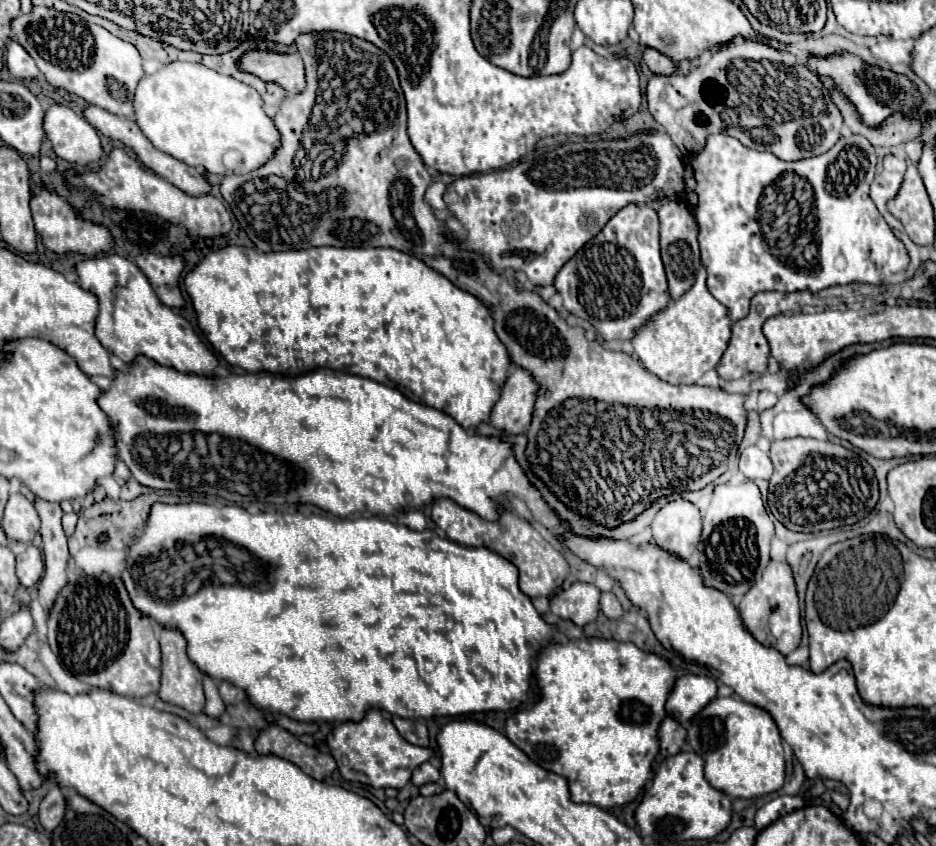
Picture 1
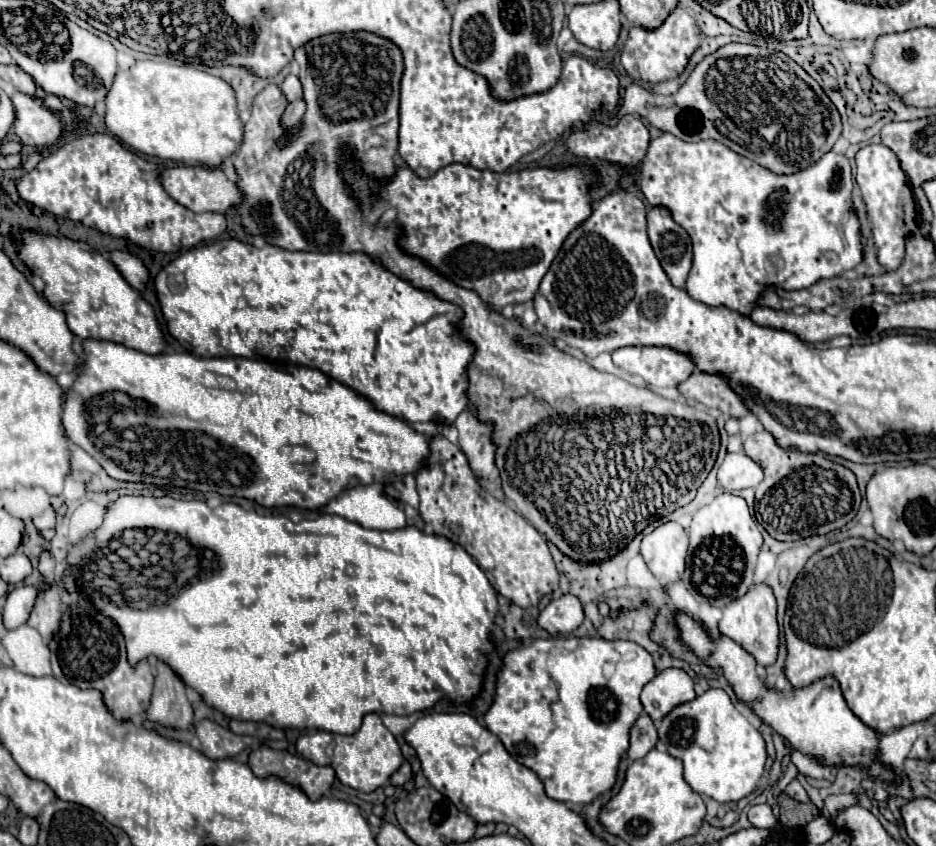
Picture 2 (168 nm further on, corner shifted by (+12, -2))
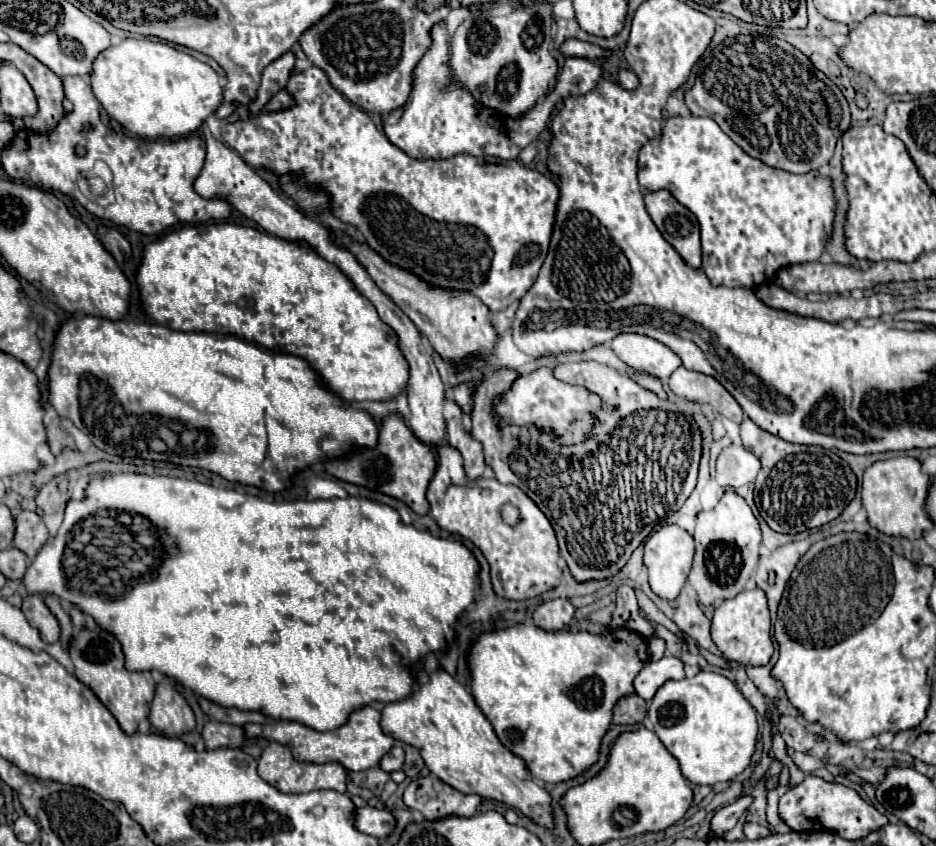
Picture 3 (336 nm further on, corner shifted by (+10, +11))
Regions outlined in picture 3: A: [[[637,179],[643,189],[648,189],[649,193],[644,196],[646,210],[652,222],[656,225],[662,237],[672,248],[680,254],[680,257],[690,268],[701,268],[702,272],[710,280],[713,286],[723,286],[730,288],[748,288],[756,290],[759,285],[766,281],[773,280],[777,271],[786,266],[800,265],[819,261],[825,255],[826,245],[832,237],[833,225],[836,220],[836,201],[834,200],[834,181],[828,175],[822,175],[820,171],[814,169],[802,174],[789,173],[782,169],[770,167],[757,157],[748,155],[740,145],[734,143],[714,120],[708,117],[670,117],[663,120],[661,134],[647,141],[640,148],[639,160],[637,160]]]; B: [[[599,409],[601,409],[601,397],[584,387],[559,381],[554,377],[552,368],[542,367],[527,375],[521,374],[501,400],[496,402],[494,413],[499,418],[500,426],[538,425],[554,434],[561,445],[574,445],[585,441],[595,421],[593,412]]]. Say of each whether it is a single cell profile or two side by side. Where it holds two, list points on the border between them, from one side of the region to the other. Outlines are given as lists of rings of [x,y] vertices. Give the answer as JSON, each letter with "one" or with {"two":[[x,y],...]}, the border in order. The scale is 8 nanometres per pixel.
{"A":{"two":[[649,192],[665,188],[695,217],[700,237],[701,267]]},"B":"one"}

